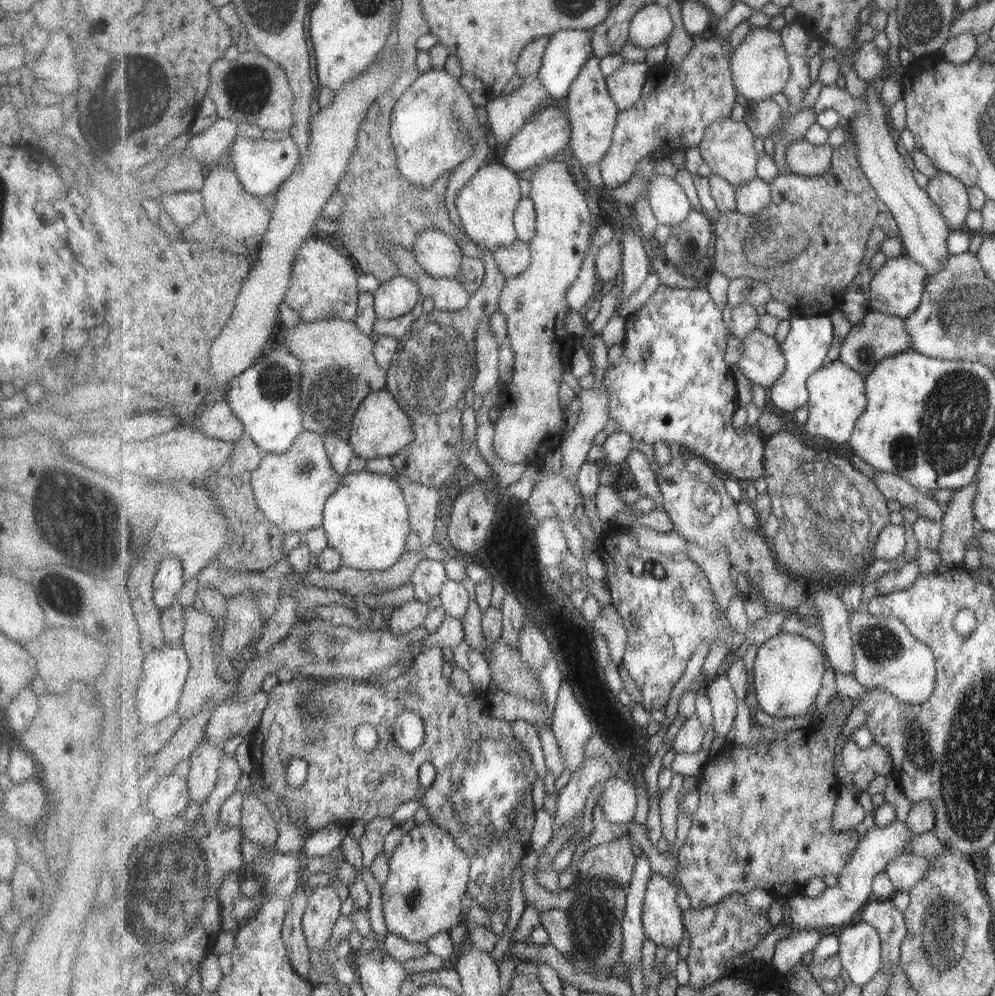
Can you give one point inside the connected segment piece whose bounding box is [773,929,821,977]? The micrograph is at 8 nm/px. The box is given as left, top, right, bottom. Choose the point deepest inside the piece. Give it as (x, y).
(789, 951)

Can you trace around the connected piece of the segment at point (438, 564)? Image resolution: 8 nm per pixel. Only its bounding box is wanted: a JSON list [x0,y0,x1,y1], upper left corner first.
[411,559,447,603]

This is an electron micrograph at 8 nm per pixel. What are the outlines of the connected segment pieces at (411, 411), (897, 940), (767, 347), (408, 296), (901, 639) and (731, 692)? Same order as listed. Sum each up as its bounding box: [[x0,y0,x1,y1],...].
[[388,249,506,487],[858,900,909,965],[734,328,787,389],[373,275,421,320],[851,598,937,703],[704,672,739,737]]

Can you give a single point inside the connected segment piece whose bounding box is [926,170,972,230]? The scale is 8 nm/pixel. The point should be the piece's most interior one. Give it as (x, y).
(953, 196)

